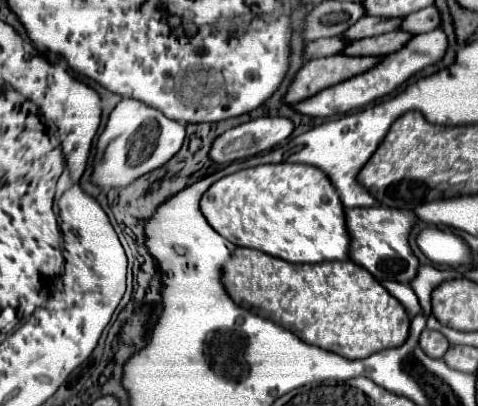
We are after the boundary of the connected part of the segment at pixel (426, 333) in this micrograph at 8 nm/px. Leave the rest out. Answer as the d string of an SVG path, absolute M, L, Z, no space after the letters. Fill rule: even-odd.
M423 329L421 337L419 337L419 347L429 355L429 357L435 357L435 359L441 359L443 353L447 351L449 347L449 341L445 339L445 335L441 335L439 331L431 331L431 329Z

